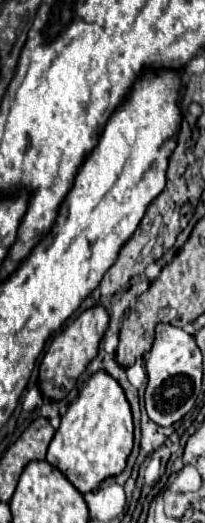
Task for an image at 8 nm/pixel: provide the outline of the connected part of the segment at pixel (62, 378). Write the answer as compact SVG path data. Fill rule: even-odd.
M92 306L84 312L80 312L50 344L42 364L40 364L40 376L38 384L46 398L50 400L62 400L76 384L78 376L86 370L88 362L98 354L98 344L102 334L106 332L106 326L110 322L110 314L106 314L104 306Z

